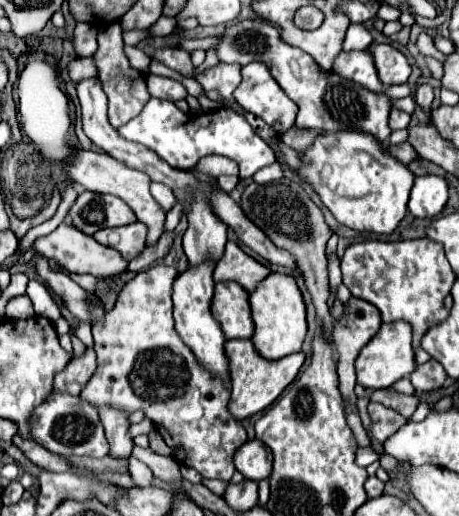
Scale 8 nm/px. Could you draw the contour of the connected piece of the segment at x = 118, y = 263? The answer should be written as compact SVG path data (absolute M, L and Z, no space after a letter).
M61 223L51 235L39 237L32 247L23 254L25 264L30 263L36 253L57 261L69 273L91 273L95 277L115 277L127 269L127 261L115 249L99 245L93 237L79 233L79 229L75 229L73 225L67 225L67 223Z

